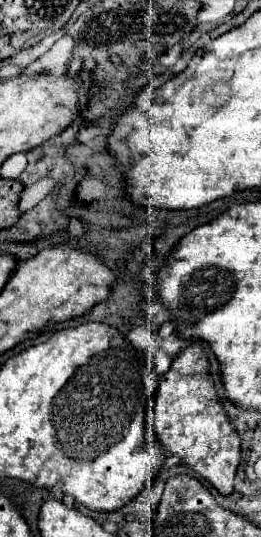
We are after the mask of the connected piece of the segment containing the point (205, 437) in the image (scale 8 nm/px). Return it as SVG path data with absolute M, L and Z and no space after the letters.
M191 344L177 354L169 372L161 376L155 406L147 418L147 430L163 446L165 456L177 456L181 464L197 472L219 494L229 496L233 492L233 478L241 460L241 440L217 400L213 380L209 378L209 362L199 344Z

